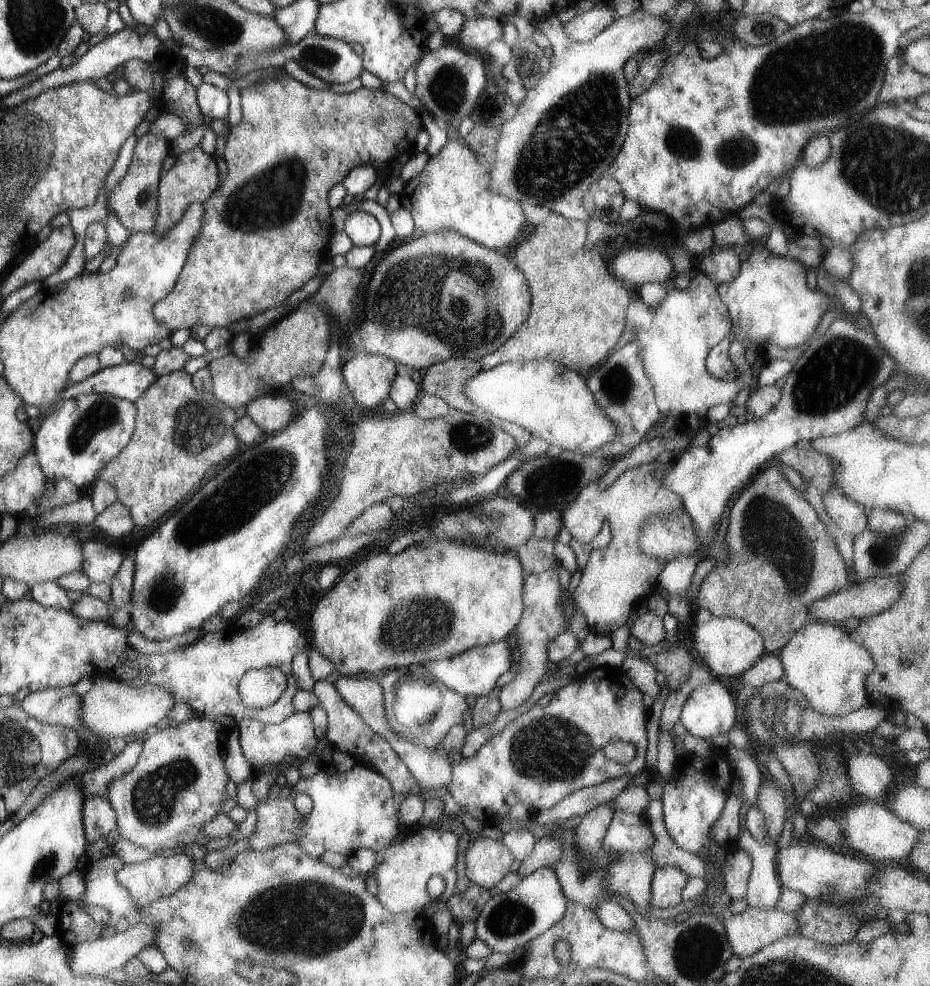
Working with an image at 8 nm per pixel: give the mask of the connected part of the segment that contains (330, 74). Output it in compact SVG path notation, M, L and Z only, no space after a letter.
M314 31L306 34L296 44L282 47L281 51L289 59L296 60L304 70L326 82L330 82L330 84L334 84L334 82L347 83L358 78L365 71L363 56L354 52L350 43L340 39L323 37Z

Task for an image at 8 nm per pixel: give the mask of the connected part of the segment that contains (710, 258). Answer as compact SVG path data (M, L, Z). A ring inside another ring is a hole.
M713 248L708 256L700 262L700 272L704 273L714 284L730 282L740 270L740 258L730 248Z

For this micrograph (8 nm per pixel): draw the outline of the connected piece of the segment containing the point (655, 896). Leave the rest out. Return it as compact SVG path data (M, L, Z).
M659 866L651 884L651 906L670 908L683 901L682 889L689 876L677 866Z

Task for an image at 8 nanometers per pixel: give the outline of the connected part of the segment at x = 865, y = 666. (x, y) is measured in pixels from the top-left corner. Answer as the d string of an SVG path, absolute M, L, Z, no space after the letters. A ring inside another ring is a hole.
M822 621L806 622L778 651L784 665L782 678L804 695L808 706L829 717L841 717L868 705L867 676L875 667L870 653L854 642L840 625Z

